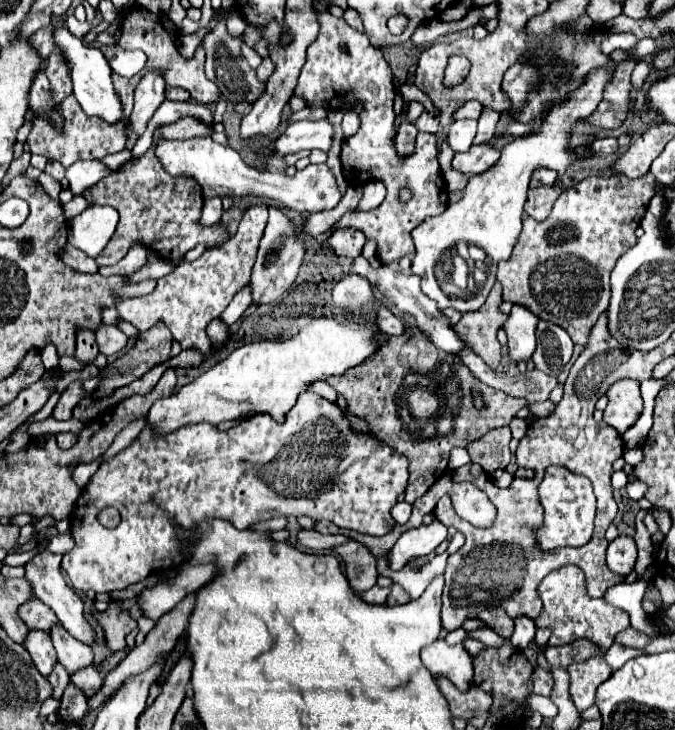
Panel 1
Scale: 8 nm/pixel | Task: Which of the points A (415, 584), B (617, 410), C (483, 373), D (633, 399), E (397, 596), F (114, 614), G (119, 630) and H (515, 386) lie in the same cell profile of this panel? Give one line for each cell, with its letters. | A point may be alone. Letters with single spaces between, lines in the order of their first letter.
A
B D
C H
E
F G

